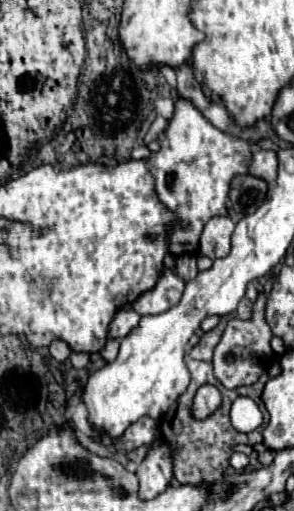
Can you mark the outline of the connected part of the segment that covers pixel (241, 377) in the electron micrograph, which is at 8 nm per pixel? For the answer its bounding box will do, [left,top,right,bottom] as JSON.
[213,293,275,389]

